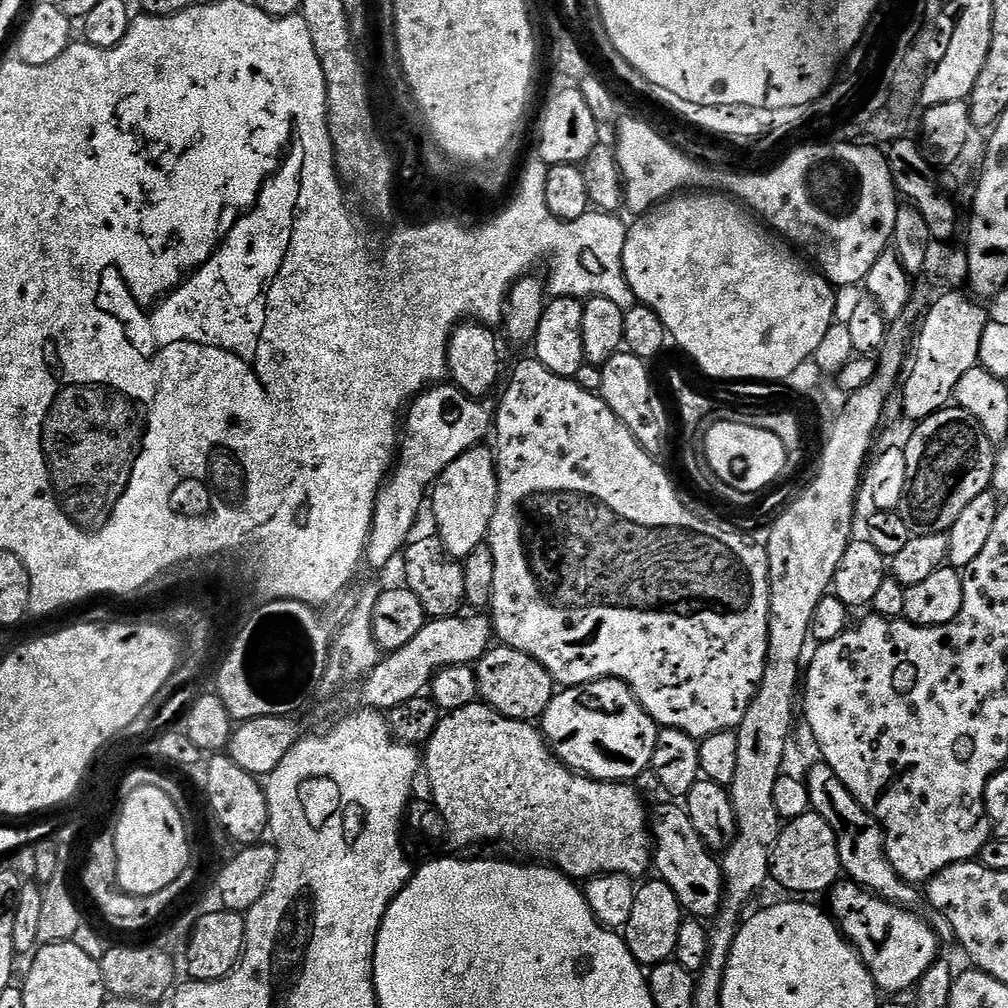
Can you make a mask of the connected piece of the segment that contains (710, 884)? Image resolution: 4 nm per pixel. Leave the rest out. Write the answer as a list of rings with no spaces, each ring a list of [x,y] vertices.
[[[679,803],[660,804],[650,812],[650,836],[654,841],[654,872],[674,890],[680,907],[692,918],[715,917],[724,903],[724,873],[719,859],[694,830],[694,822]]]

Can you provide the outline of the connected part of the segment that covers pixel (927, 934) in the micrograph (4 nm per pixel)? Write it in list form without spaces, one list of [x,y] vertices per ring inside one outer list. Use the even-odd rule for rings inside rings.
[[[840,882],[831,889],[832,908],[830,915],[836,921],[837,928],[844,933],[844,939],[849,941],[856,953],[862,958],[862,962],[870,970],[872,980],[881,993],[904,992],[915,989],[921,978],[938,959],[936,951],[942,947],[941,941],[936,935],[935,928],[927,919],[915,916],[915,911],[901,905],[892,904],[889,900],[882,900],[879,896],[873,896],[859,884]]]

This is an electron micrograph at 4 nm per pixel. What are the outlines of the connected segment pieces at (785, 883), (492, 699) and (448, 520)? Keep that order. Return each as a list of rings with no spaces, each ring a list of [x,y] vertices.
[[[810,810],[798,818],[787,821],[781,827],[780,836],[772,847],[770,876],[773,881],[777,880],[788,894],[824,891],[827,893],[841,879],[838,842],[826,818]]]
[[[489,647],[482,659],[474,665],[476,691],[479,699],[495,712],[511,720],[539,721],[546,706],[550,706],[554,695],[554,681],[542,665],[534,658],[513,648]]]
[[[477,446],[470,449],[466,454],[454,458],[446,470],[437,476],[436,483],[430,489],[430,508],[432,504],[432,520],[436,523],[435,535],[438,537],[440,547],[448,553],[451,559],[463,562],[477,546],[485,543],[488,538],[490,518],[496,509],[496,462],[491,447]]]

